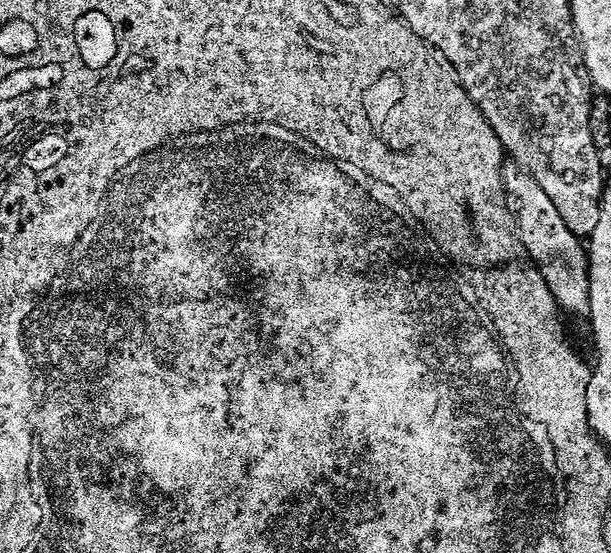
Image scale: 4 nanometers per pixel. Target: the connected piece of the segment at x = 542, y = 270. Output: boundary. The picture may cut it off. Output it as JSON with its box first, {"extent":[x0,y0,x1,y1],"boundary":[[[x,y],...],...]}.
{"extent":[503,163,591,317],"boundary":[[[504,163],[503,185],[507,191],[507,207],[511,209],[515,217],[515,230],[519,233],[519,241],[531,255],[533,263],[539,267],[539,273],[545,278],[556,304],[564,313],[572,312],[575,316],[586,317],[590,313],[591,307],[589,306],[589,261],[584,241],[575,236],[573,230],[569,230],[569,226],[565,226],[565,218],[561,218],[561,214],[557,210],[557,206],[553,206],[549,194],[545,194],[545,190],[541,190],[541,182],[537,182],[537,178],[533,178],[533,174],[522,164]]]}

